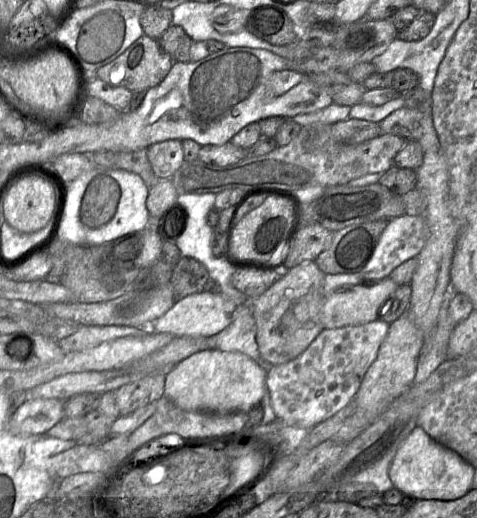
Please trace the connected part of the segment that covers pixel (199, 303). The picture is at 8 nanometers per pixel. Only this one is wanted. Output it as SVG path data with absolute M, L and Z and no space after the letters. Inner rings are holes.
M202 291L177 299L162 317L150 325L150 328L155 332L170 333L175 337L208 338L220 333L230 325L236 309L236 303L222 294Z

